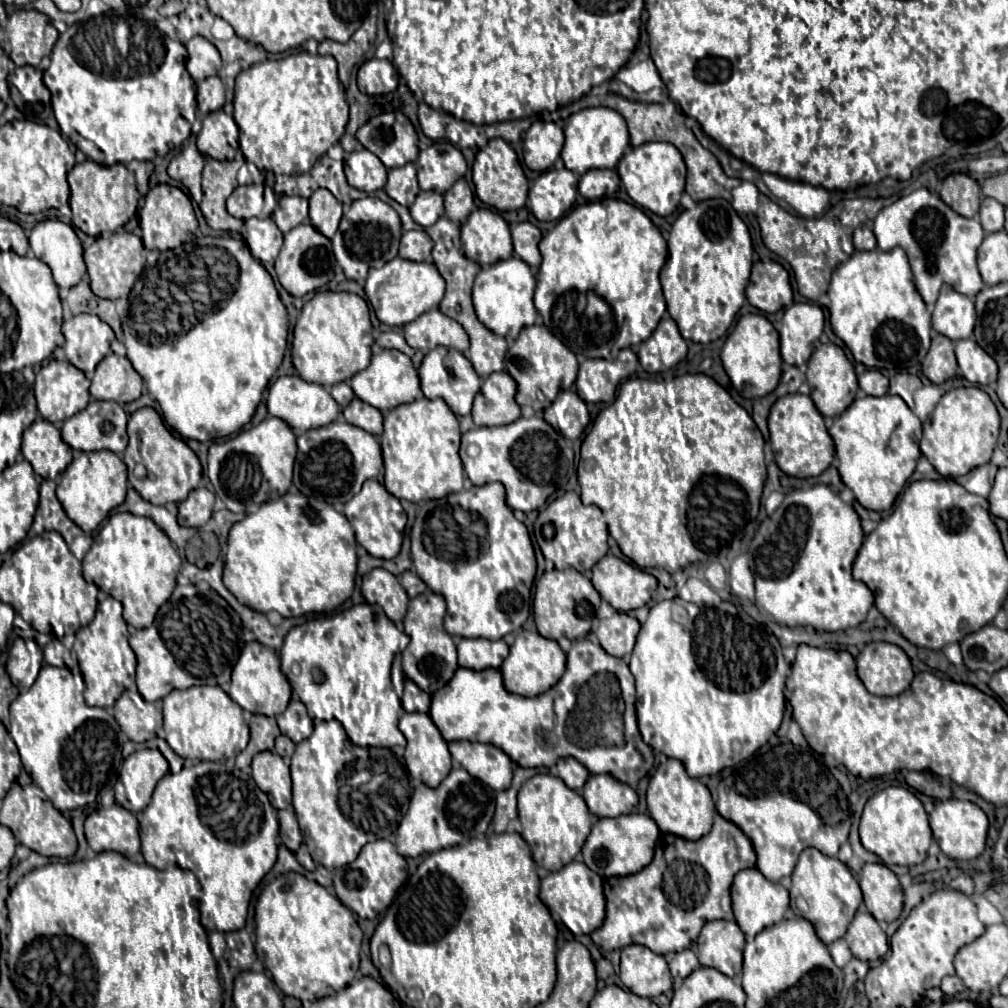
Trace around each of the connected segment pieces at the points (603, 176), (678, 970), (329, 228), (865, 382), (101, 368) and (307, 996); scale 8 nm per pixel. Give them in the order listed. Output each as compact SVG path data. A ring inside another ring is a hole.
M590 169L580 177L580 195L584 199L604 199L604 197L614 197L618 191L620 177L616 171L610 169Z
M684 949L680 953L672 953L668 957L668 965L670 965L672 977L684 979L684 977L688 977L692 971L696 971L700 967L700 961L690 949Z
M316 189L310 197L312 225L326 237L332 237L338 229L340 217L342 217L342 203L328 189Z
M866 371L862 377L860 377L860 387L866 395L874 395L874 397L880 397L880 395L886 395L888 393L888 379L880 373L880 371Z
M108 353L96 367L90 395L94 399L116 401L120 405L136 401L142 395L142 377L126 357Z
M300 873L278 875L268 883L256 899L256 955L264 967L272 973L278 989L300 1001L314 1001L332 995L354 979L360 965L360 948L363 932L352 911L338 899L332 897L322 885L306 879Z

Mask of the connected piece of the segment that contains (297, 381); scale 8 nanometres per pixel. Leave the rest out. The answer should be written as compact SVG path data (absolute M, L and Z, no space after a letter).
M298 375L278 377L268 391L268 413L288 421L288 425L296 431L308 431L308 429L328 425L338 417L338 411L340 409L338 409L336 401L332 399L330 393L324 391L322 385L308 383L308 381L300 379Z

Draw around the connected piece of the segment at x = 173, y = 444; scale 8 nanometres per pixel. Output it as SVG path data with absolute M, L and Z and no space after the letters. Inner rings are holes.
M142 407L130 415L127 434L130 437L130 443L126 447L128 451L124 451L124 457L130 457L130 459L124 459L124 461L128 463L128 467L132 463L142 463L148 469L146 479L142 483L134 483L136 491L146 501L150 501L152 505L180 503L184 501L184 497L188 497L191 490L199 486L203 470L196 453L182 439L174 437L168 431L163 418L152 407Z

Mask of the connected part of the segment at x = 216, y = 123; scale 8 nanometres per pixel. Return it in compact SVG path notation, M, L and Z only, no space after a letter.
M224 111L210 113L198 133L198 151L212 159L232 159L238 151L238 127Z

